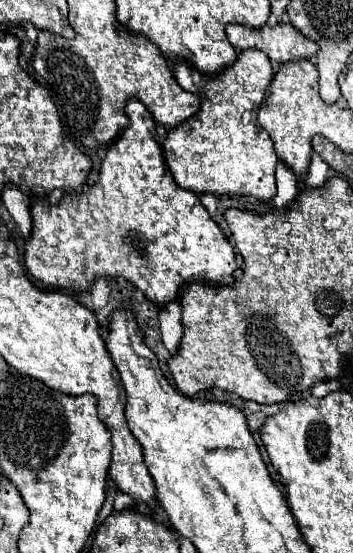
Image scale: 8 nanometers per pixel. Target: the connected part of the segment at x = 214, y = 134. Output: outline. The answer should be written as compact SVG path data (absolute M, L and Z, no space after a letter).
M245 49L223 69L223 73L203 75L187 61L175 63L177 83L201 97L199 111L167 131L163 141L165 163L175 183L193 193L253 195L269 201L275 195L277 155L271 137L257 121L259 105L265 101L273 69L269 57L259 49Z

